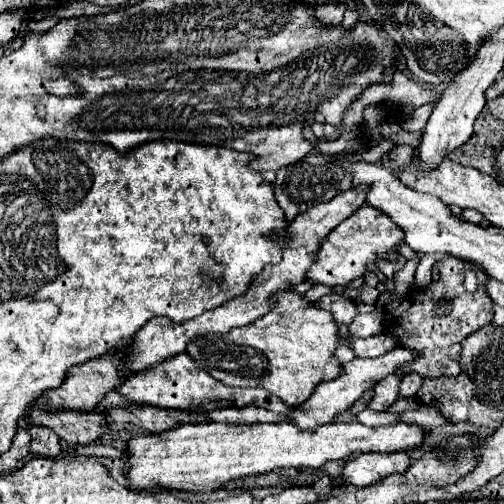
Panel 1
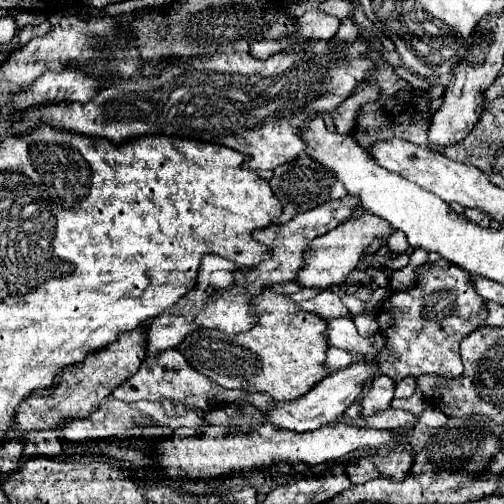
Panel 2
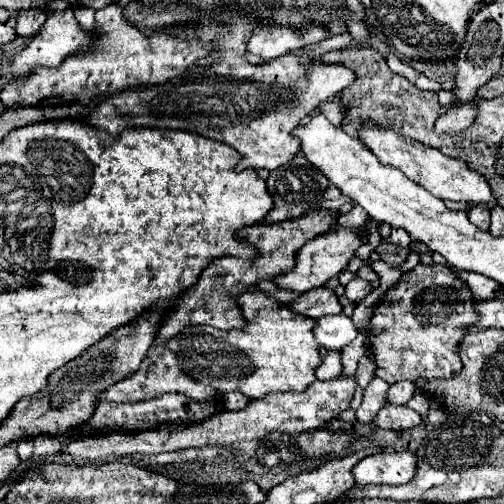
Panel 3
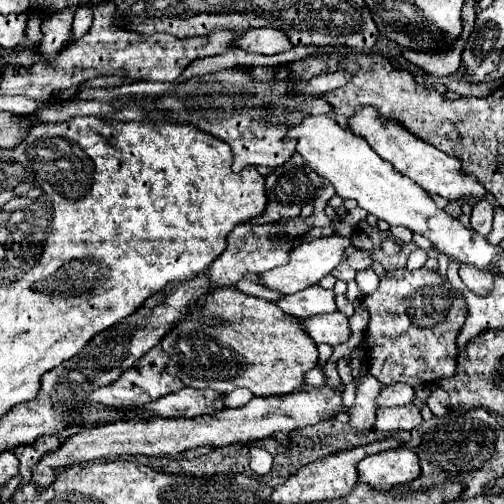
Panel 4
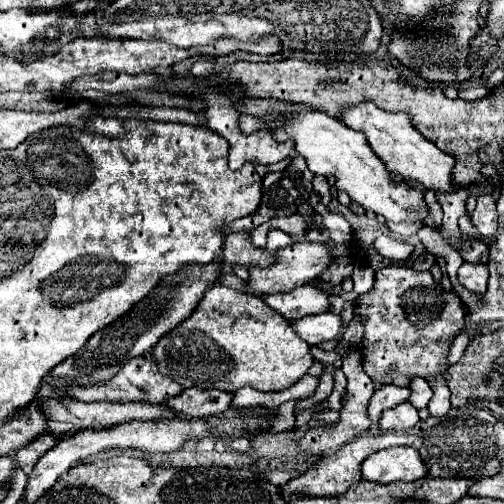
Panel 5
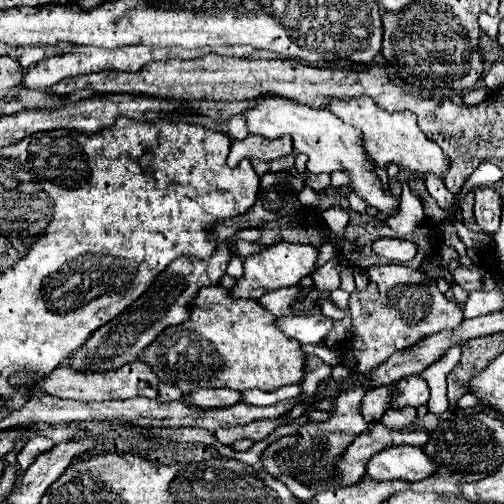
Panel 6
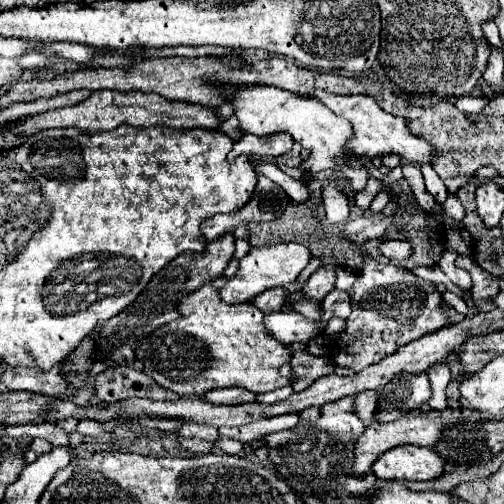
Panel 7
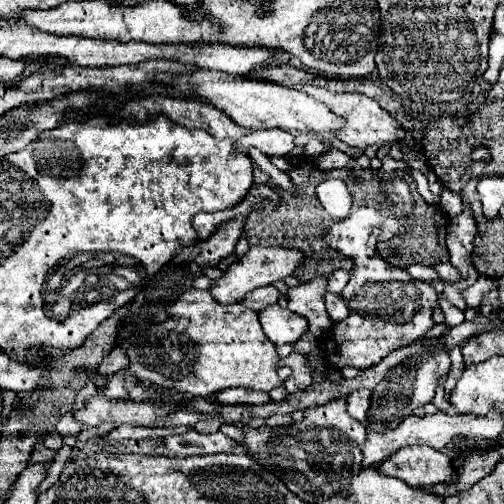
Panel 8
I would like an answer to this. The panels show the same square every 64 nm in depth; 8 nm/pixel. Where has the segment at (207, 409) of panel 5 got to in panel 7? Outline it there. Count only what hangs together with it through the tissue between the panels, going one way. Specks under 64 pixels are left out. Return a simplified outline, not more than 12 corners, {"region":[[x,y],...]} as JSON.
{"region":[[242,388],[204,394],[212,404],[254,402],[256,394]]}

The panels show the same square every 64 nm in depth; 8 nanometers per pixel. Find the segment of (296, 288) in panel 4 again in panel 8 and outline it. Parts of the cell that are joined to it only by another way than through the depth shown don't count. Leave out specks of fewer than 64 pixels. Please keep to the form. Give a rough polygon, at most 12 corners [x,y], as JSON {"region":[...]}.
{"region":[[252,246],[210,292],[236,304],[254,288],[292,276],[304,254]]}

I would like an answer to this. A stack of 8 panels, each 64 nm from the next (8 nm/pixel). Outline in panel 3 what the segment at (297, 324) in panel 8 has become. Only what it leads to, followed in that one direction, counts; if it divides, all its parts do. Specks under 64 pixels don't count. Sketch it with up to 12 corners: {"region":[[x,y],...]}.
{"region":[[346,314],[318,318],[316,342],[342,350],[358,336]]}

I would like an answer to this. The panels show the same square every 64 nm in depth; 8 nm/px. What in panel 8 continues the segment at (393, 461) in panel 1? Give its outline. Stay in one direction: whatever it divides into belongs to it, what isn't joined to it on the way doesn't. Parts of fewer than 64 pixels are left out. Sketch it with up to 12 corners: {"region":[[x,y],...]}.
{"region":[[406,446],[378,470],[420,490],[456,480],[452,456]]}

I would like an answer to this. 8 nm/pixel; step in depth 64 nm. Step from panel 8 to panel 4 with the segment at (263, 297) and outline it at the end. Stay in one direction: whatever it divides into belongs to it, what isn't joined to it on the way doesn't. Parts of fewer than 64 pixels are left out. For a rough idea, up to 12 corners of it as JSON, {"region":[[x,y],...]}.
{"region":[[320,286],[282,296],[276,304],[304,320],[336,310],[334,292]]}

